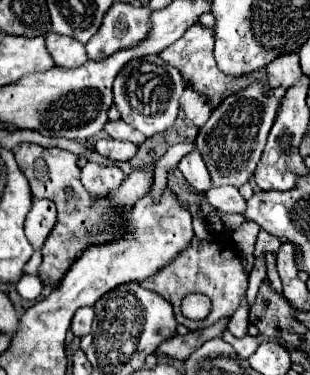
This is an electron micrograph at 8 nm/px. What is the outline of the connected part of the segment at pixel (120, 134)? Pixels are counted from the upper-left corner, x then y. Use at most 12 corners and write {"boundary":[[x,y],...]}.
{"boundary":[[106,122],[104,132],[110,138],[142,144],[146,136],[130,124]]}

